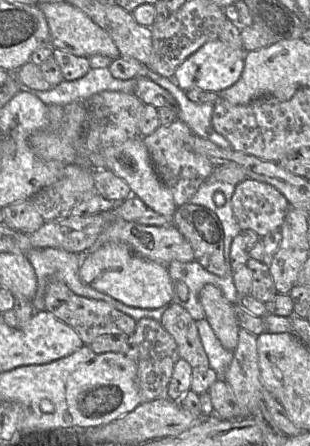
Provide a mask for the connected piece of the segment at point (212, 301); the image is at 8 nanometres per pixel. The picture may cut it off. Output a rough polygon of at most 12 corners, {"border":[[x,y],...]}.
{"border":[[213,285],[199,301],[221,344],[234,352],[239,326],[233,305]]}

